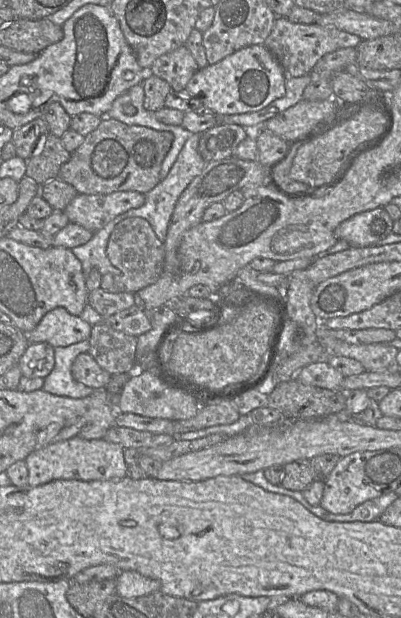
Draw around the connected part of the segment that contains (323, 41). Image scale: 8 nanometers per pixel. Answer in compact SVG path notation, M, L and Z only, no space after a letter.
M277 17L273 29L263 45L272 53L272 55L279 62L285 72L285 86L286 86L286 74L293 77L302 77L308 75L314 68L316 63L326 54L336 51L340 48L353 47L356 48L362 39L355 35L334 26L322 26L316 23L314 24L300 24L291 22L286 17Z

